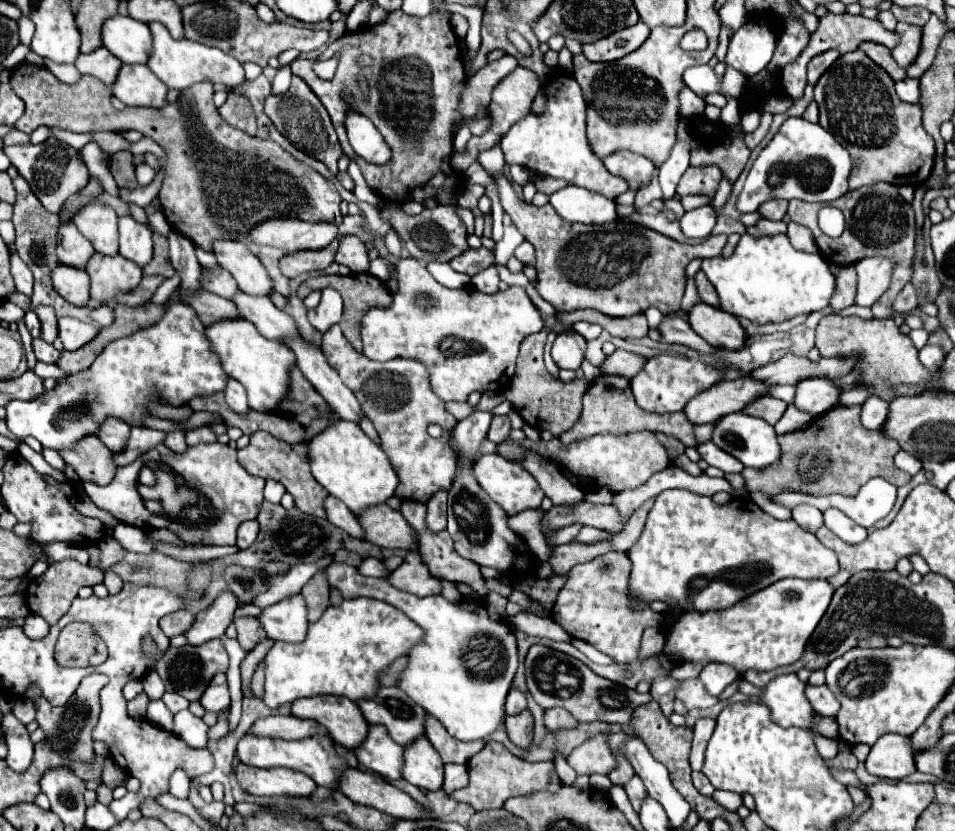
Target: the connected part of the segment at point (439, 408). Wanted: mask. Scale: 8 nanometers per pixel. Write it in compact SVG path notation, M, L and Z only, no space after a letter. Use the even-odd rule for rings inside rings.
M333 325L323 333L321 349L327 363L339 371L339 377L355 393L365 415L375 425L381 437L381 449L387 453L399 477L395 495L427 503L435 491L449 489L455 475L455 453L445 439L433 439L427 433L427 427L437 423L447 431L457 423L457 419L445 411L443 401L431 391L427 369L419 361L393 359L381 363L367 359L363 353L353 349L339 325Z

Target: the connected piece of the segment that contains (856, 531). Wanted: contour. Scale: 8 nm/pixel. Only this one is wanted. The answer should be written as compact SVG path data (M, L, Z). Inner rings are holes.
M827 509L825 513L825 527L831 529L839 539L843 539L845 543L857 545L861 541L865 541L867 537L867 529L859 527L855 521L851 521L845 513L841 513L839 509Z

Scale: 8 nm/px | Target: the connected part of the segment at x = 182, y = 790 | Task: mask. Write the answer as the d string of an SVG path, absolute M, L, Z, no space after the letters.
M177 769L173 775L171 775L171 783L169 783L169 793L179 797L179 799L185 799L189 795L189 777L183 769Z

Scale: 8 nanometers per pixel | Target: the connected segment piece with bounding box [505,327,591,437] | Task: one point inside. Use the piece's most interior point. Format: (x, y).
(544, 402)

